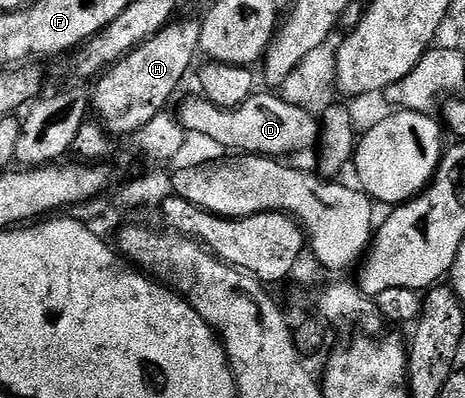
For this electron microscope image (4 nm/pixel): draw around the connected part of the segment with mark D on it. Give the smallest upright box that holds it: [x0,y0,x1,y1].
[178,92,320,159]

